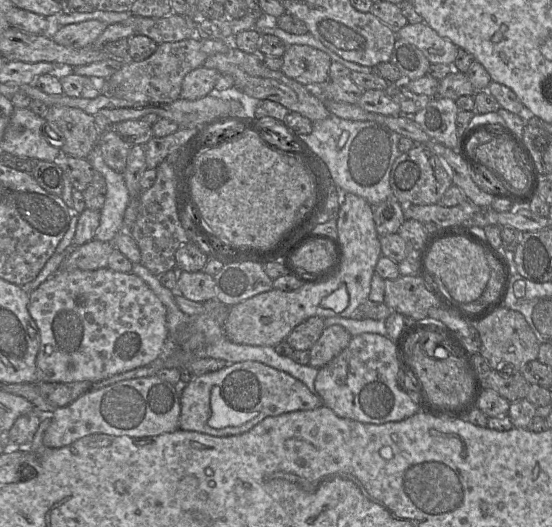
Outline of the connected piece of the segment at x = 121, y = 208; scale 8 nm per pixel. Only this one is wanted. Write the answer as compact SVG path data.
M100 137L99 143L89 153L87 160L106 182L106 198L100 210L100 222L94 239L113 242L117 234L124 231L123 217L130 201L130 195L123 174L114 171L104 162L100 150Z

